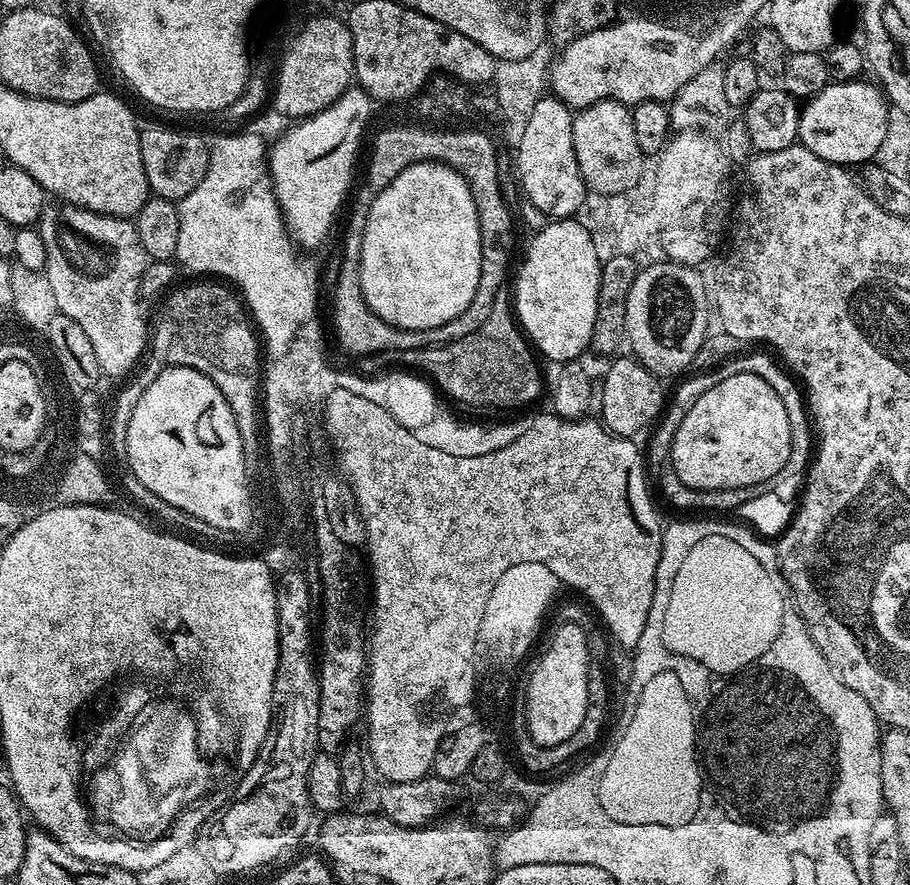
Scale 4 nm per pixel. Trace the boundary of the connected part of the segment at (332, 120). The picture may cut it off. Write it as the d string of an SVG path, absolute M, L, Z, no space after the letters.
M349 87L329 108L293 123L292 129L276 145L271 145L268 171L272 173L272 189L276 191L276 200L284 213L284 222L297 245L305 244L312 248L327 238L328 231L332 228L332 215L339 210L340 203L348 192L348 183L352 180L352 163L356 160L356 151L360 148L360 139L364 136L364 127L368 124L372 107L374 101L363 88Z

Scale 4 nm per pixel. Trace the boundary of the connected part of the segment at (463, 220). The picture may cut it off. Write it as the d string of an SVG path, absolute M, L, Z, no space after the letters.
M419 160L418 163L411 164L406 170L398 173L381 192L375 193L371 198L373 199L372 205L367 205L366 208L368 217L362 234L362 250L360 251L361 294L364 295L364 300L370 310L378 318L384 319L395 327L414 331L437 328L450 322L450 318L458 318L458 314L462 314L462 310L470 306L474 298L474 290L478 290L480 277L480 227L474 198L472 191L468 188L468 183L449 164L441 164L438 160Z

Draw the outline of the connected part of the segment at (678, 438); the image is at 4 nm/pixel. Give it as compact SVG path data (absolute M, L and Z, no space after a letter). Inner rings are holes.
M738 373L713 385L712 388L705 388L700 397L690 406L686 418L682 418L682 426L678 426L678 434L672 436L672 447L670 449L670 468L678 474L678 478L686 486L691 488L749 488L755 484L764 485L774 474L778 474L784 466L791 452L790 423L787 418L785 406L778 394L774 392L760 377L752 373Z

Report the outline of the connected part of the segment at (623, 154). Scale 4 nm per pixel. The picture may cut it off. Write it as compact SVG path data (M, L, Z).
M617 100L594 102L579 109L572 118L574 154L578 158L578 170L589 193L618 195L627 188L636 186L640 179L642 153L634 135L632 108Z

